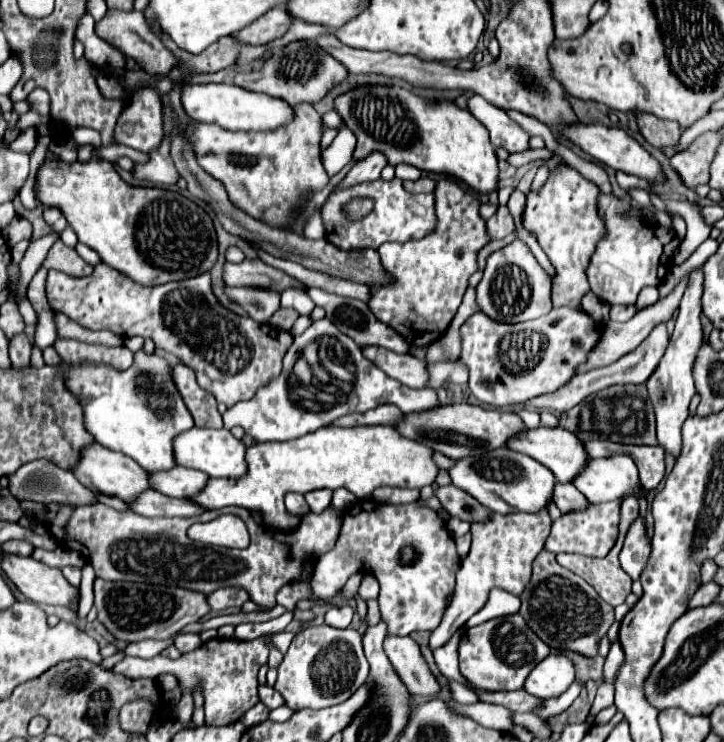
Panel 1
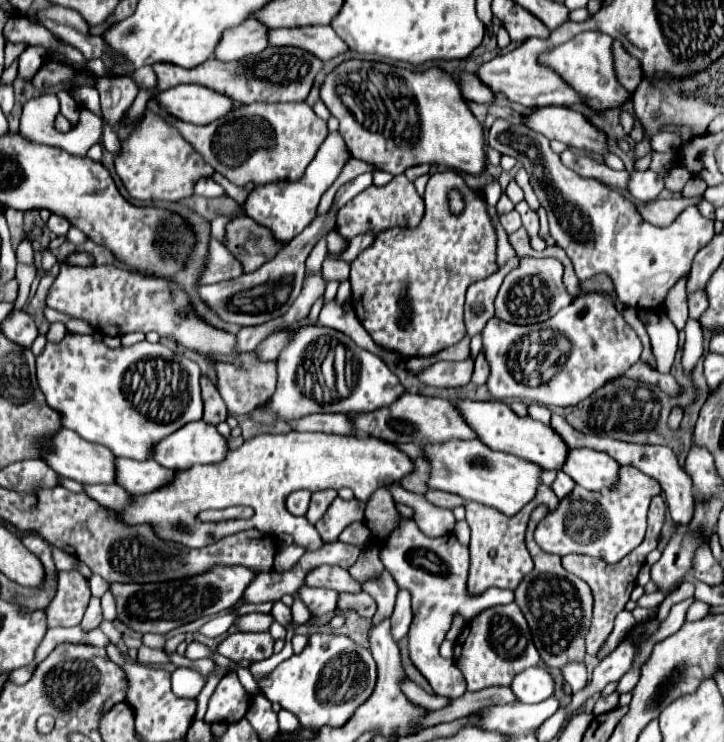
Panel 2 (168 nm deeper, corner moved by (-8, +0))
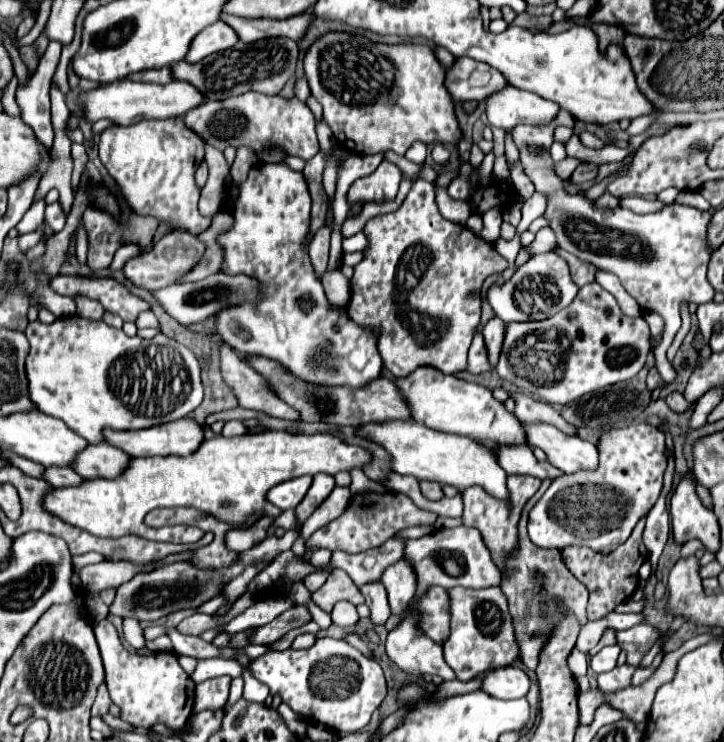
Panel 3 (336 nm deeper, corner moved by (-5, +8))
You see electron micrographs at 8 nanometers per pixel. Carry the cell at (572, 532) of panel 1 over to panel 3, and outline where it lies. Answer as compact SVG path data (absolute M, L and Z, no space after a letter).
M630 423L620 429L606 431L596 443L600 465L594 471L582 469L572 475L560 475L552 481L542 499L532 507L528 517L530 541L544 549L564 549L568 545L584 545L600 553L608 553L630 537L636 523L648 515L662 491L662 477L666 471L664 433L646 423Z

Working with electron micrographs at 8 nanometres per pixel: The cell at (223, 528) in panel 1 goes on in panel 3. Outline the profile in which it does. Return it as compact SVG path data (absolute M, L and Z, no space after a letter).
M258 431L242 437L212 437L200 443L200 447L186 457L138 457L130 459L128 467L114 479L86 479L80 485L52 489L44 495L44 511L50 515L84 529L96 537L124 537L124 535L140 535L150 541L166 541L166 543L196 543L202 539L202 531L194 527L160 527L160 529L144 529L144 515L154 507L194 507L222 521L240 523L248 513L264 513L270 517L278 517L282 510L268 505L266 493L270 487L300 477L300 475L316 475L330 473L336 475L340 471L350 471L352 467L362 467L370 461L370 453L356 445L346 445L338 437L328 433L318 435L290 435L286 431Z

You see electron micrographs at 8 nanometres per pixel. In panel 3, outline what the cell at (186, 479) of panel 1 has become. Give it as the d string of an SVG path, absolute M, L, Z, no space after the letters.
M98 443L98 445L86 445L70 463L70 469L74 469L84 479L96 479L96 477L116 477L124 471L124 465L128 465L130 457L124 457L120 449L112 449L110 445Z

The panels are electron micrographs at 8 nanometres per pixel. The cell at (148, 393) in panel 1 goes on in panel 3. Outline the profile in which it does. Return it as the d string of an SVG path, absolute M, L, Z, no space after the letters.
M78 315L56 319L52 325L34 321L24 329L24 335L30 343L30 351L26 357L30 401L36 405L38 411L62 419L88 443L100 443L100 429L146 429L152 425L182 419L202 403L200 365L194 353L180 343L170 341L162 345L158 341L140 339L138 335L128 337L122 329L108 327L104 321L92 321Z

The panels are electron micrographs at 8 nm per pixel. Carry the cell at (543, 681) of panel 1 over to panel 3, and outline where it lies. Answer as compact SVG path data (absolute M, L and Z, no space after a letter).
M508 665L484 673L480 685L480 691L504 701L526 697L528 689L530 689L530 677L524 669L516 665Z

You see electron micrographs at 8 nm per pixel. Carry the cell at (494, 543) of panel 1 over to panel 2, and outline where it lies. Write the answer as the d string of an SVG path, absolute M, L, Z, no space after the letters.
M539 485L539 493L535 501L531 501L531 505L525 505L525 509L521 509L513 517L507 517L497 509L491 509L479 503L465 505L467 523L471 527L471 543L469 543L471 567L469 567L469 581L467 581L467 589L471 597L485 593L489 587L503 587L503 589L515 591L523 581L523 577L533 571L533 561L525 547L525 529L527 529L531 511L539 505L547 505L549 511L555 511L555 507L559 505L559 499L549 487Z

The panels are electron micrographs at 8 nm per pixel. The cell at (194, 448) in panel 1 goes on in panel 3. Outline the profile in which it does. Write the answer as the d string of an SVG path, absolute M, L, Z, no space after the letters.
M184 417L178 421L170 421L164 425L154 425L148 429L138 429L138 431L112 431L112 429L104 429L102 431L104 441L116 449L122 449L126 455L130 457L154 457L154 455L188 455L192 451L198 449L200 441L204 439L202 427Z

